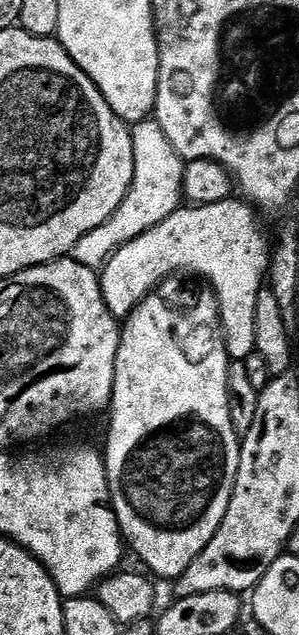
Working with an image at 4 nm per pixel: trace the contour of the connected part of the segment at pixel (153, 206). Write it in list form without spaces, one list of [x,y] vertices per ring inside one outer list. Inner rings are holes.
[[[147,120],[133,127],[134,135],[134,180],[126,199],[120,204],[114,215],[100,228],[88,232],[76,243],[72,251],[74,261],[88,268],[101,271],[106,259],[124,244],[136,240],[144,232],[148,232],[160,220],[172,216],[184,202],[182,180],[184,159],[172,148],[168,136],[158,127],[157,121]]]

